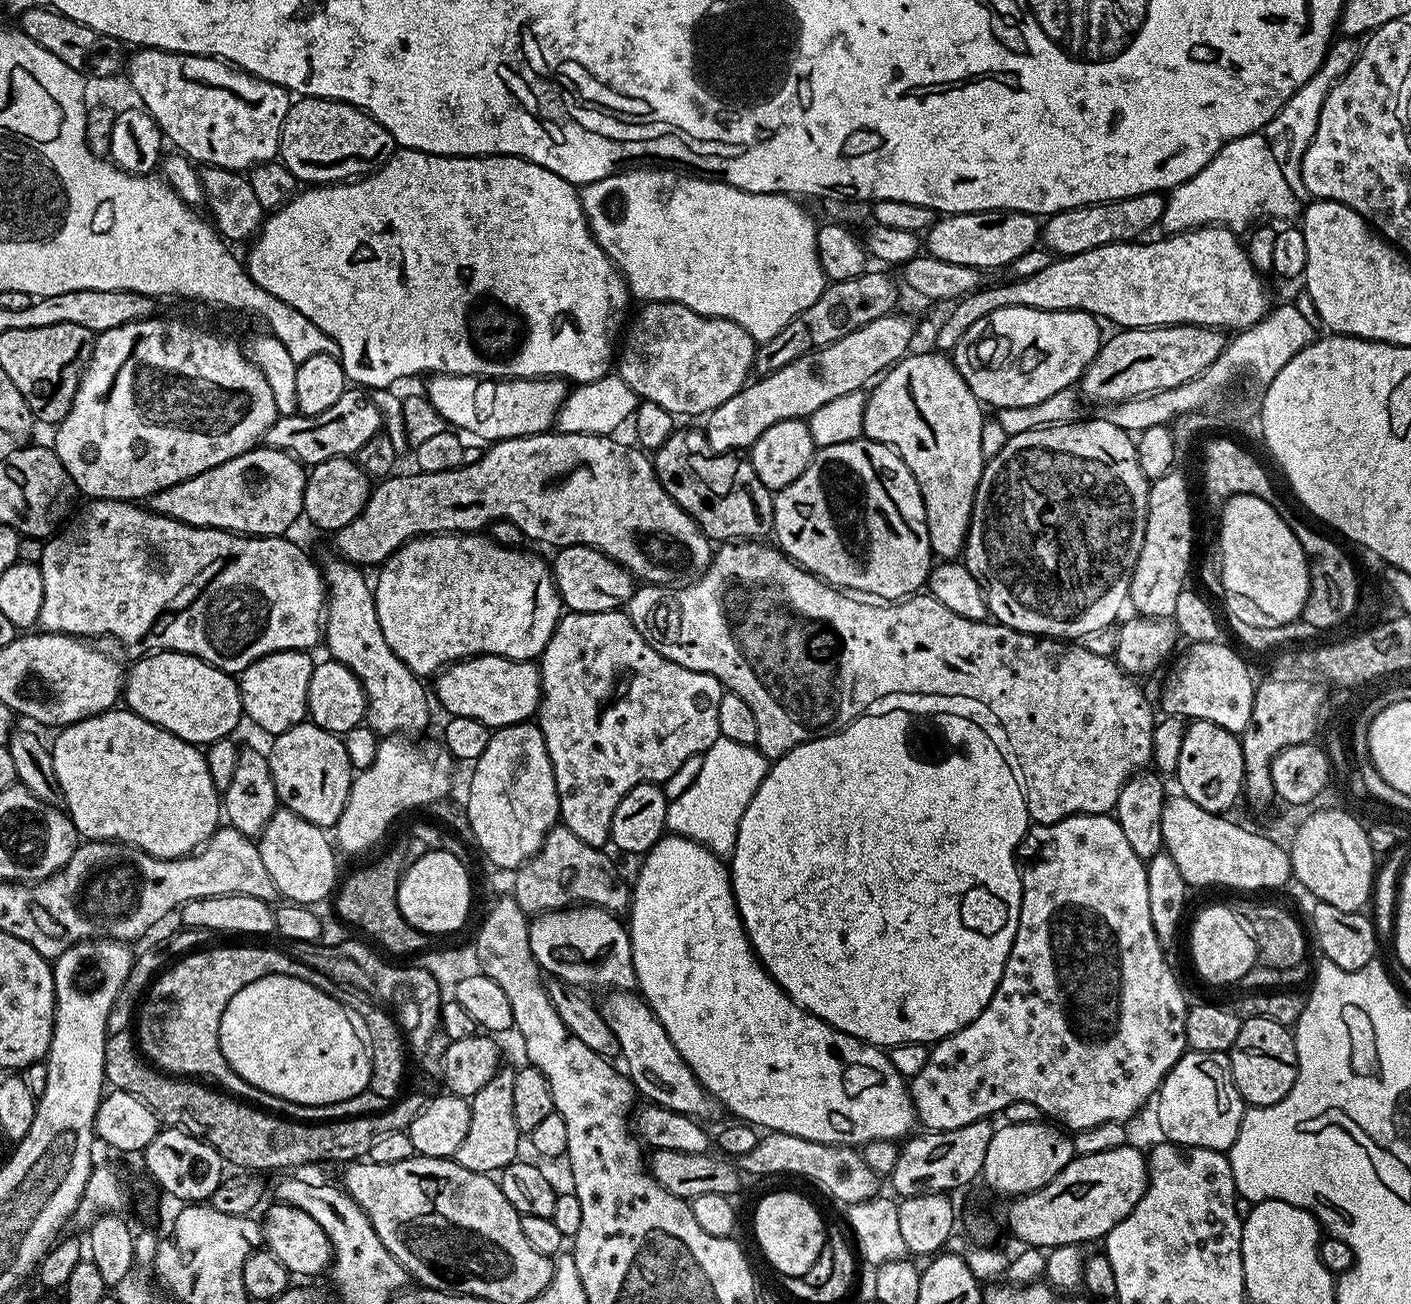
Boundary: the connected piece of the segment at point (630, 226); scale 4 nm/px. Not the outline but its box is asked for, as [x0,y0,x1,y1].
[579,166,826,342]

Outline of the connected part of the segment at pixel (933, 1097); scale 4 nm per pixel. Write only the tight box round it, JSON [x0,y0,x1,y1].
[910,815,1190,1132]

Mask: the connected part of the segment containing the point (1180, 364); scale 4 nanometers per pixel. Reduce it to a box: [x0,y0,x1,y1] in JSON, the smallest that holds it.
[1078,324,1226,406]

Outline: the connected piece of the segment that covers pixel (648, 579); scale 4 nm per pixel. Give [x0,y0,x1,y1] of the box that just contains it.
[334,430,713,586]

